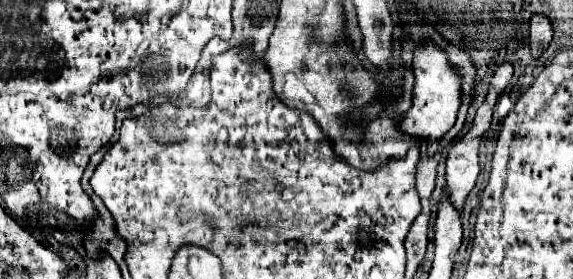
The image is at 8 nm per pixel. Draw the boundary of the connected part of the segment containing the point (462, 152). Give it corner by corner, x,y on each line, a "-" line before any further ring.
462,139
454,143
446,161
446,185
454,207
462,209
464,199
472,191
478,173
478,141

